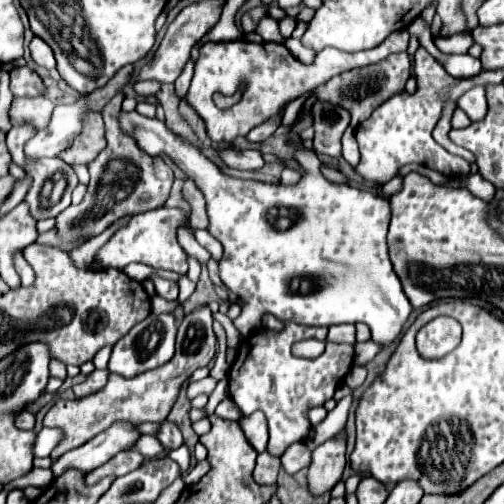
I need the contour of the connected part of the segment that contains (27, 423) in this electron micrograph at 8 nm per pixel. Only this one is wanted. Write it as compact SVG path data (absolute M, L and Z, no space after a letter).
M21 411L17 417L15 417L15 425L17 429L33 429L35 425L35 415L31 411Z

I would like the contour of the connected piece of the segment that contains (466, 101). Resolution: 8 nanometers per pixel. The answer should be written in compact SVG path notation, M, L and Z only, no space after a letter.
M475 87L475 89L467 91L467 93L459 99L459 107L469 115L471 121L481 121L481 119L487 115L485 89L483 89L483 87Z

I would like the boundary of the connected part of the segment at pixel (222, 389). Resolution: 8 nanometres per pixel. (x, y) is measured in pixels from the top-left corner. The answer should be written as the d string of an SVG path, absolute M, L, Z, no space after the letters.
M221 379L221 381L217 383L215 391L209 395L209 403L207 403L207 407L205 407L207 417L209 417L209 415L213 415L215 407L217 407L217 405L227 397L227 395L229 395L229 391L227 391L227 379Z

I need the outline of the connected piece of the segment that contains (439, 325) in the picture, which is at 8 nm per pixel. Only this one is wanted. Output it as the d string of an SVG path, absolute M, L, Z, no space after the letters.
M437 317L417 333L417 351L425 359L441 359L461 343L461 325L453 317Z

